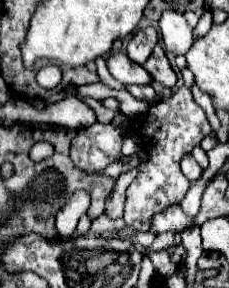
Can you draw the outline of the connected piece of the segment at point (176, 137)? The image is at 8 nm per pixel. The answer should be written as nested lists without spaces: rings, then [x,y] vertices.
[[[179,87],[169,99],[153,105],[147,115],[129,119],[129,133],[133,133],[141,145],[145,145],[147,161],[139,165],[139,173],[135,181],[129,185],[127,203],[125,203],[125,223],[135,227],[137,231],[149,231],[151,219],[155,213],[179,203],[189,191],[189,181],[181,172],[180,163],[185,155],[193,151],[195,145],[203,141],[203,137],[211,135],[213,129],[203,113],[203,109],[193,101],[189,87]]]

